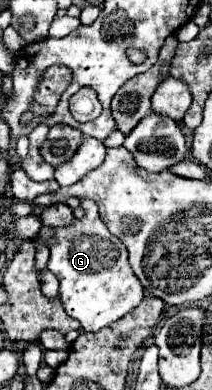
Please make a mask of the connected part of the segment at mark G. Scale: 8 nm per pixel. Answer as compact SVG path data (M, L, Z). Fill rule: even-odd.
M81 199L81 209L85 211L83 219L53 229L47 241L51 249L49 271L59 279L59 299L67 315L77 319L85 331L99 331L137 307L145 289L127 261L125 245L99 219L95 201Z

